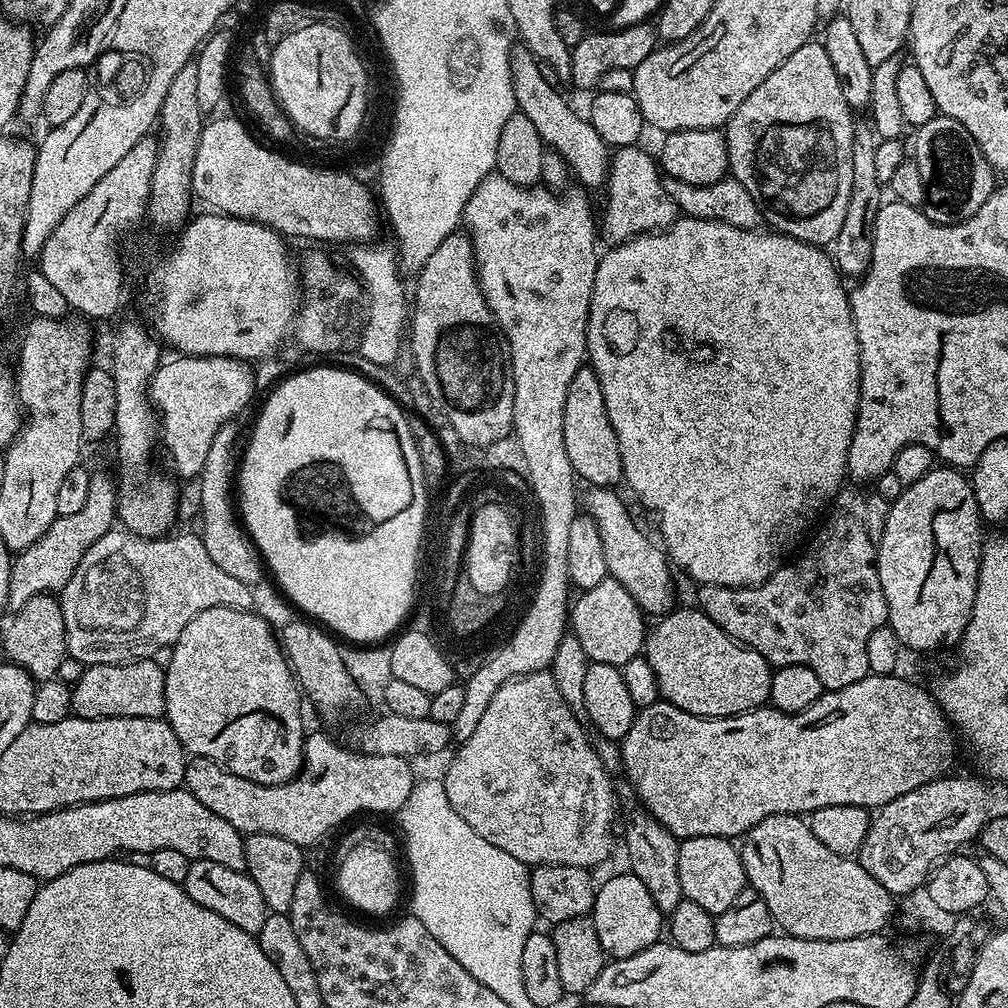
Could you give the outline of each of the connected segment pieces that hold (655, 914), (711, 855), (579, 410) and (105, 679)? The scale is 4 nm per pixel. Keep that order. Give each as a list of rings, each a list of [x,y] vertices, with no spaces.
[[[631,874],[612,876],[604,885],[601,883],[596,889],[596,901],[590,915],[605,957],[614,960],[630,958],[657,943],[666,924],[654,898],[650,898],[650,890],[646,890],[640,879]]]
[[[695,836],[680,840],[679,845],[678,882],[682,882],[684,899],[702,906],[702,910],[715,917],[720,916],[722,910],[730,910],[734,898],[746,887],[739,847],[723,836]]]
[[[590,366],[582,367],[574,374],[566,390],[566,414],[564,415],[564,437],[566,438],[566,458],[570,458],[572,471],[585,485],[593,488],[615,489],[624,479],[622,454],[618,450],[618,438],[602,398],[602,386]]]
[[[137,658],[122,664],[89,664],[84,669],[82,678],[72,685],[72,715],[80,716],[84,720],[101,720],[102,718],[154,718],[164,716],[166,706],[166,682],[164,668],[156,665],[152,658]]]

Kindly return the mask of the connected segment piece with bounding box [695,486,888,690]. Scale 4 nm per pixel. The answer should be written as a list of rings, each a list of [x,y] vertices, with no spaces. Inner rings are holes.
[[[841,487],[834,503],[823,517],[824,525],[812,540],[812,545],[796,561],[785,562],[766,582],[751,588],[731,588],[717,584],[699,585],[695,603],[701,612],[730,638],[747,648],[753,648],[773,669],[782,666],[810,666],[826,690],[854,686],[870,675],[866,662],[866,642],[874,630],[888,623],[888,607],[882,594],[882,582],[876,569],[877,545],[866,534],[864,521],[865,493],[856,488]]]

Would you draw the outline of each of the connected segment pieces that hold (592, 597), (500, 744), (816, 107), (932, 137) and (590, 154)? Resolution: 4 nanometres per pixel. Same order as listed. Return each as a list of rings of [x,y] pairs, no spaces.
[[[609,578],[598,582],[598,586],[583,589],[579,595],[570,608],[570,632],[578,638],[578,642],[582,642],[582,650],[586,650],[591,663],[609,664],[620,669],[626,662],[630,662],[630,658],[643,653],[646,616],[626,586]]]
[[[551,671],[531,672],[525,676],[514,678],[506,682],[490,698],[490,706],[482,710],[482,719],[478,721],[478,727],[474,734],[466,738],[459,745],[460,749],[452,756],[452,761],[448,764],[448,769],[442,773],[446,798],[454,810],[458,810],[465,822],[473,830],[478,830],[490,846],[498,850],[506,850],[506,854],[518,858],[518,862],[529,866],[539,866],[541,864],[557,864],[558,866],[578,866],[579,868],[595,869],[595,864],[600,864],[612,852],[612,819],[616,816],[616,796],[612,793],[610,774],[602,766],[598,758],[593,741],[588,741],[588,736],[584,733],[585,725],[576,719],[576,715],[566,706],[562,694],[558,694],[558,685],[554,682]]]
[[[809,42],[794,50],[794,54],[775,68],[738,110],[734,110],[723,129],[730,174],[750,190],[750,198],[760,207],[761,217],[767,223],[769,220],[775,231],[817,246],[831,245],[838,238],[850,202],[850,182],[854,182],[850,166],[852,116],[853,109],[849,108],[846,98],[842,98],[834,66],[820,42]]]
[[[936,115],[930,118],[922,127],[915,129],[916,152],[914,158],[918,162],[918,171],[922,173],[922,186],[926,186],[926,198],[922,211],[926,218],[930,218],[935,224],[957,224],[963,220],[968,220],[982,210],[982,202],[990,198],[992,189],[997,187],[998,180],[995,180],[994,170],[990,162],[978,150],[978,142],[970,138],[970,130],[962,126],[962,122],[954,122],[954,118],[949,116]]]
[[[523,44],[513,45],[511,52],[511,84],[514,86],[514,96],[517,111],[526,114],[526,118],[537,127],[540,137],[544,140],[547,147],[557,151],[569,166],[573,177],[578,179],[586,186],[600,187],[607,181],[608,161],[610,159],[610,149],[608,145],[602,142],[598,132],[581,113],[580,115],[566,102],[565,98],[558,92],[560,91],[555,85],[546,82],[540,71],[541,63]]]

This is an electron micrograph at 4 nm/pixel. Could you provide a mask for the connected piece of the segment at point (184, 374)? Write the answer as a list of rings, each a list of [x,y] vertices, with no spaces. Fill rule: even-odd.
[[[183,354],[175,357],[177,360],[165,359],[152,375],[152,381],[148,384],[148,395],[152,397],[152,407],[156,409],[158,417],[158,436],[162,441],[162,448],[168,451],[168,460],[172,463],[172,468],[177,472],[175,475],[180,478],[196,478],[206,466],[206,454],[210,454],[210,445],[214,443],[214,434],[222,430],[222,426],[235,421],[236,415],[247,406],[252,400],[252,395],[256,392],[256,376],[252,373],[253,365],[246,360],[235,360],[229,356],[186,356]]]

